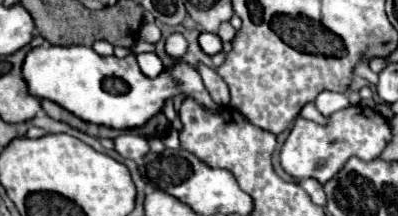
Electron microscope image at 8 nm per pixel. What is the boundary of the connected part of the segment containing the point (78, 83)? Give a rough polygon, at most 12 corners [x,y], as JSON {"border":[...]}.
{"border":[[41,45],[21,75],[33,97],[87,123],[145,125],[177,93],[219,109],[183,61],[159,77],[133,53]]}

